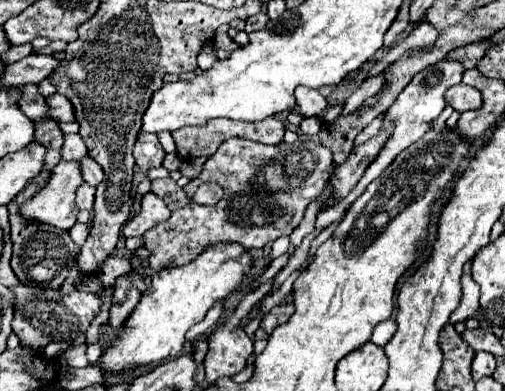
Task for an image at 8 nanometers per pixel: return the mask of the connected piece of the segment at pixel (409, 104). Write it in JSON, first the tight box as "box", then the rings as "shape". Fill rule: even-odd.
{"box":[274,60,464,290],"shape":[[[442,60],[442,62],[438,62],[438,64],[434,64],[434,66],[428,66],[428,68],[424,68],[422,72],[418,72],[414,78],[412,78],[412,82],[400,92],[400,96],[396,98],[396,102],[390,106],[390,110],[386,112],[386,118],[384,118],[384,124],[386,126],[394,126],[394,134],[386,140],[386,144],[382,146],[382,150],[380,150],[380,154],[374,158],[374,162],[366,168],[366,172],[364,172],[364,176],[360,178],[360,182],[352,188],[352,192],[346,196],[346,202],[338,202],[336,206],[330,206],[330,208],[324,208],[322,210],[322,214],[318,214],[318,220],[316,220],[316,230],[312,232],[312,234],[308,234],[304,240],[302,240],[302,244],[296,248],[296,252],[290,256],[290,260],[288,260],[288,264],[276,274],[276,284],[274,284],[274,290],[278,290],[278,286],[294,272],[294,270],[298,270],[304,262],[306,262],[306,258],[308,258],[308,250],[310,250],[310,242],[312,242],[312,238],[314,236],[318,236],[320,234],[320,230],[322,228],[326,228],[328,224],[332,224],[334,220],[338,220],[342,214],[344,214],[344,210],[362,194],[362,190],[364,190],[364,186],[368,186],[368,182],[372,182],[374,178],[378,178],[388,166],[390,166],[390,162],[404,150],[404,148],[408,148],[410,144],[414,144],[416,140],[420,140],[428,130],[430,130],[430,124],[432,124],[432,120],[444,110],[444,106],[446,106],[446,102],[444,102],[444,92],[448,90],[448,88],[452,88],[454,84],[460,84],[462,82],[462,74],[464,74],[464,66],[460,64],[460,62],[456,62],[456,60]]]}

